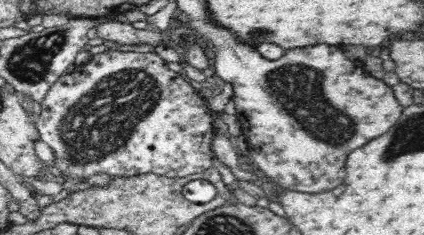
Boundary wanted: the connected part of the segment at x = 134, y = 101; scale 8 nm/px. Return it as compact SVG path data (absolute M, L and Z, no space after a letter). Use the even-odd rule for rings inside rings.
M106 50L103 53L91 56L91 58L83 64L75 65L71 73L61 75L46 92L46 97L40 103L40 116L37 130L40 132L40 139L47 143L54 153L53 163L62 175L59 180L83 182L91 181L91 177L96 173L107 173L109 176L132 177L135 175L154 173L164 177L174 178L192 173L200 173L205 169L214 165L214 152L212 151L212 140L215 128L212 122L215 119L215 113L210 108L207 100L200 97L198 91L192 85L184 80L181 73L176 73L166 66L166 62L160 58L155 52L139 53L134 51L122 52L119 50Z

